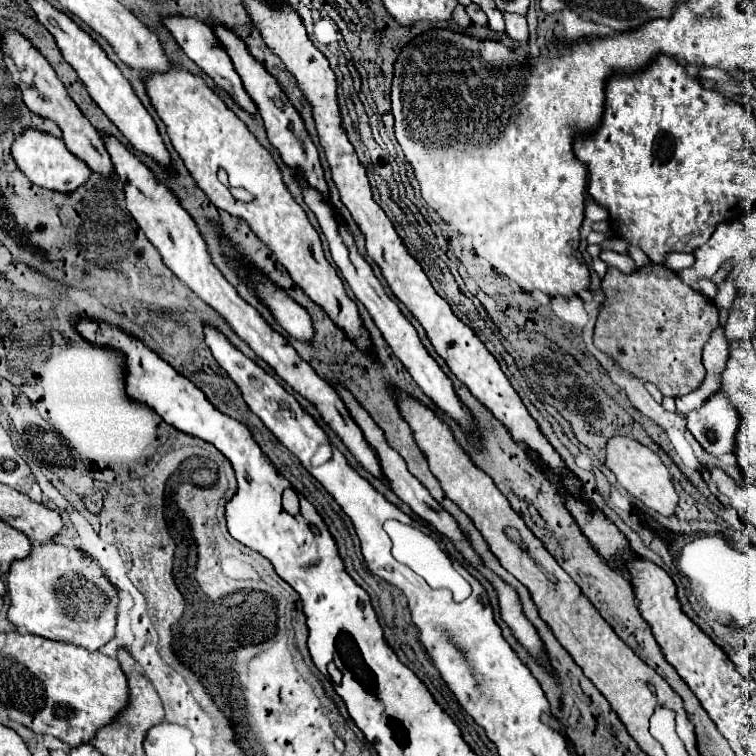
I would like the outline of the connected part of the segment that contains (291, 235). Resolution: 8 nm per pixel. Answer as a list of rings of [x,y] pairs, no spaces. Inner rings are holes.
[[[173,64],[167,72],[141,72],[141,82],[145,84],[155,112],[167,126],[173,148],[185,162],[197,186],[207,194],[207,198],[219,210],[243,218],[251,230],[271,248],[271,252],[287,268],[303,292],[315,304],[319,304],[331,316],[331,320],[335,320],[335,324],[343,328],[345,334],[355,340],[355,344],[359,344],[361,350],[365,350],[365,346],[371,348],[355,302],[349,300],[341,278],[325,260],[319,234],[311,226],[305,210],[293,200],[291,192],[287,190],[281,178],[281,170],[271,152],[259,144],[243,120],[225,106],[225,102],[205,84],[205,80],[191,74],[187,68]],[[219,166],[227,170],[229,186],[245,188],[247,192],[255,194],[255,200],[251,204],[235,200],[229,194],[229,188],[217,180]]]

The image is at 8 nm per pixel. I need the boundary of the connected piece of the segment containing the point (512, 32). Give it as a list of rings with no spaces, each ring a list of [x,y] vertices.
[[[503,14],[503,18],[505,18],[505,32],[507,32],[507,36],[513,40],[513,42],[517,42],[517,44],[527,44],[527,38],[529,38],[529,34],[527,34],[527,20],[525,20],[525,16],[519,16],[519,14]]]

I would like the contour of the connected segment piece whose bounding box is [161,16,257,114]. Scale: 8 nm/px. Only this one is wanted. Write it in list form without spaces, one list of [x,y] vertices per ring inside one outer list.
[[[165,16],[165,18],[161,18],[161,22],[163,22],[163,26],[171,32],[171,36],[175,38],[175,42],[183,48],[183,52],[185,52],[205,74],[209,74],[209,76],[215,80],[217,86],[221,86],[223,90],[227,90],[227,92],[231,94],[231,98],[233,98],[241,108],[245,108],[245,110],[251,112],[251,114],[257,114],[257,106],[253,104],[253,100],[251,100],[249,94],[245,92],[243,82],[241,82],[239,74],[235,72],[235,66],[233,66],[231,58],[225,56],[227,52],[219,46],[219,42],[217,42],[213,30],[209,30],[209,26],[207,26],[205,22],[201,22],[201,20],[191,20],[189,16]]]

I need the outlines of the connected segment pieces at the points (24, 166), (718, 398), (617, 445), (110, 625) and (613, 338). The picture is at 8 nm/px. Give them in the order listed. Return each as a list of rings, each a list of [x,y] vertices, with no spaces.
[[[25,128],[15,140],[11,148],[11,156],[19,170],[37,186],[55,190],[55,192],[73,192],[75,188],[83,186],[89,178],[91,170],[85,162],[81,162],[77,156],[73,156],[61,138],[53,138],[51,134],[39,130],[39,128]]]
[[[721,392],[711,396],[703,408],[687,414],[689,432],[703,446],[703,450],[715,458],[733,450],[737,424],[739,412]]]
[[[615,436],[607,444],[607,468],[617,476],[617,482],[635,498],[639,498],[647,508],[663,514],[663,516],[675,516],[679,496],[675,492],[675,486],[671,482],[669,470],[663,466],[659,456],[645,448],[643,444],[625,438],[625,436]]]
[[[55,542],[33,546],[25,560],[15,560],[11,564],[9,574],[7,594],[11,598],[11,606],[7,610],[7,618],[13,626],[25,628],[29,634],[69,642],[87,650],[99,650],[115,636],[119,594],[103,574],[101,566],[83,552]]]
[[[647,264],[631,274],[623,274],[617,268],[609,268],[603,278],[603,290],[607,294],[607,304],[601,310],[595,326],[595,344],[605,352],[627,376],[639,378],[643,382],[655,384],[663,396],[679,398],[697,390],[705,378],[705,368],[701,364],[701,352],[711,332],[719,326],[717,308],[709,298],[691,290],[677,272],[663,264]]]

